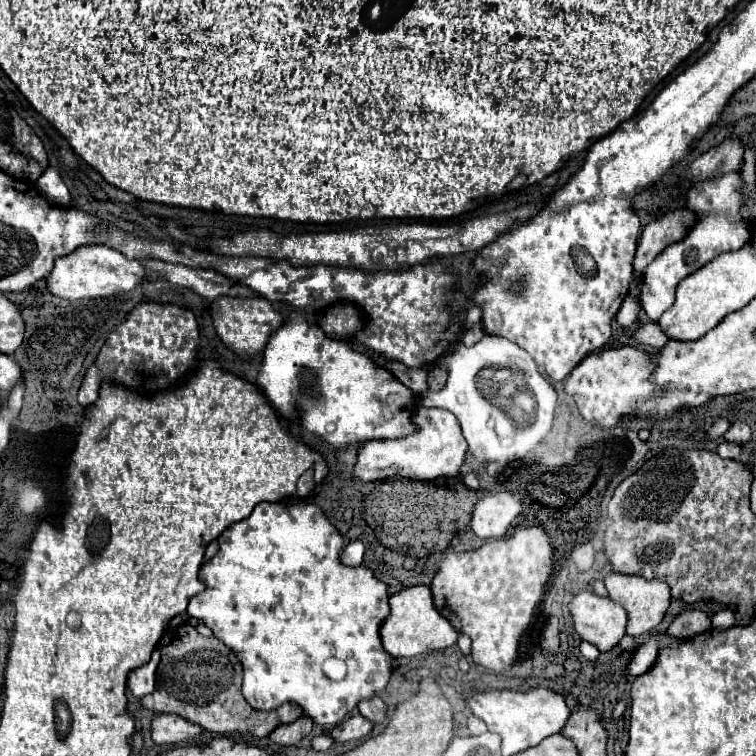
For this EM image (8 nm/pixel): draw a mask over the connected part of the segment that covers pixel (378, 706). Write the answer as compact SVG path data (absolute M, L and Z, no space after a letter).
M371 697L367 701L359 701L357 709L359 709L359 713L363 717L367 717L373 723L381 723L385 719L385 715L387 715L387 707L379 697Z

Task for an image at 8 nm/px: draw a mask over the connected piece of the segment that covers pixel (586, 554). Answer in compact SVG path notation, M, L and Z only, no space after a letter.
M585 543L585 545L581 545L581 547L577 547L575 551L573 551L573 561L575 561L575 565L579 567L579 571L587 571L591 565L593 565L593 559L595 559L595 549L593 549L593 545L591 543Z

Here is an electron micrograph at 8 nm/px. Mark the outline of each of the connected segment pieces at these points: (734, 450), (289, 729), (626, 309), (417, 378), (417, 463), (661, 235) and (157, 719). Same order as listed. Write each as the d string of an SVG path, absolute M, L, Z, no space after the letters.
M721 441L717 447L717 455L725 457L725 459L737 459L739 453L741 453L741 447L735 443L729 443L729 441Z
M301 717L301 719L297 719L295 723L279 725L269 737L271 737L271 741L275 741L277 745L295 745L295 743L299 743L305 735L311 733L311 727L313 727L313 721L311 721L309 717Z
M627 297L627 299L623 301L623 305L621 305L621 309L619 309L619 313L617 313L617 317L615 317L615 319L617 319L617 323L619 323L621 327L629 327L629 325L637 323L639 311L641 311L639 303L637 303L635 299Z
M397 361L386 362L387 368L411 391L423 393L427 391L427 372L423 369L409 369Z
M417 407L415 417L411 417L411 421L415 421L415 433L407 435L407 437L399 437L399 439L387 439L387 441L365 441L359 449L359 457L357 457L357 465L355 465L355 475L363 481L383 481L383 479L391 479L391 477L409 477L409 479L431 481L437 477L457 477L459 469L465 461L465 453L467 453L467 441L461 435L461 427L459 421L455 419L455 415L451 415L447 409L423 409Z
M683 207L683 209L669 211L663 217L645 225L633 263L635 271L643 273L645 267L655 259L655 255L661 253L667 245L681 241L687 235L687 229L695 225L695 221L697 221L697 213Z
M159 713L153 717L151 723L151 737L157 745L175 745L175 743L185 743L191 741L191 737L199 737L201 727L185 721L179 715L169 715L169 713Z

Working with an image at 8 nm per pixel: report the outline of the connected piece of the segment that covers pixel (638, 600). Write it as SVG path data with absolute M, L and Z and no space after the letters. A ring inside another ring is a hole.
M611 571L605 579L603 579L607 591L609 591L609 597L617 603L621 603L627 613L629 613L629 625L627 625L627 633L633 635L633 637L639 637L643 633L649 633L653 631L665 617L667 609L669 609L669 603L671 603L671 591L669 591L669 585L663 583L663 581L649 581L645 577L639 577L639 575L623 575L623 573L615 573Z

